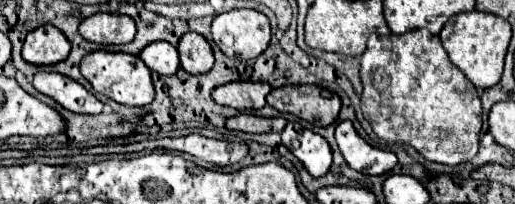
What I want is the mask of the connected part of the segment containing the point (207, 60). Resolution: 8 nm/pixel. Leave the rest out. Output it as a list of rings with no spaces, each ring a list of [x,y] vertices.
[[[186,33],[178,43],[180,63],[188,73],[208,73],[214,65],[210,43],[200,33]]]

